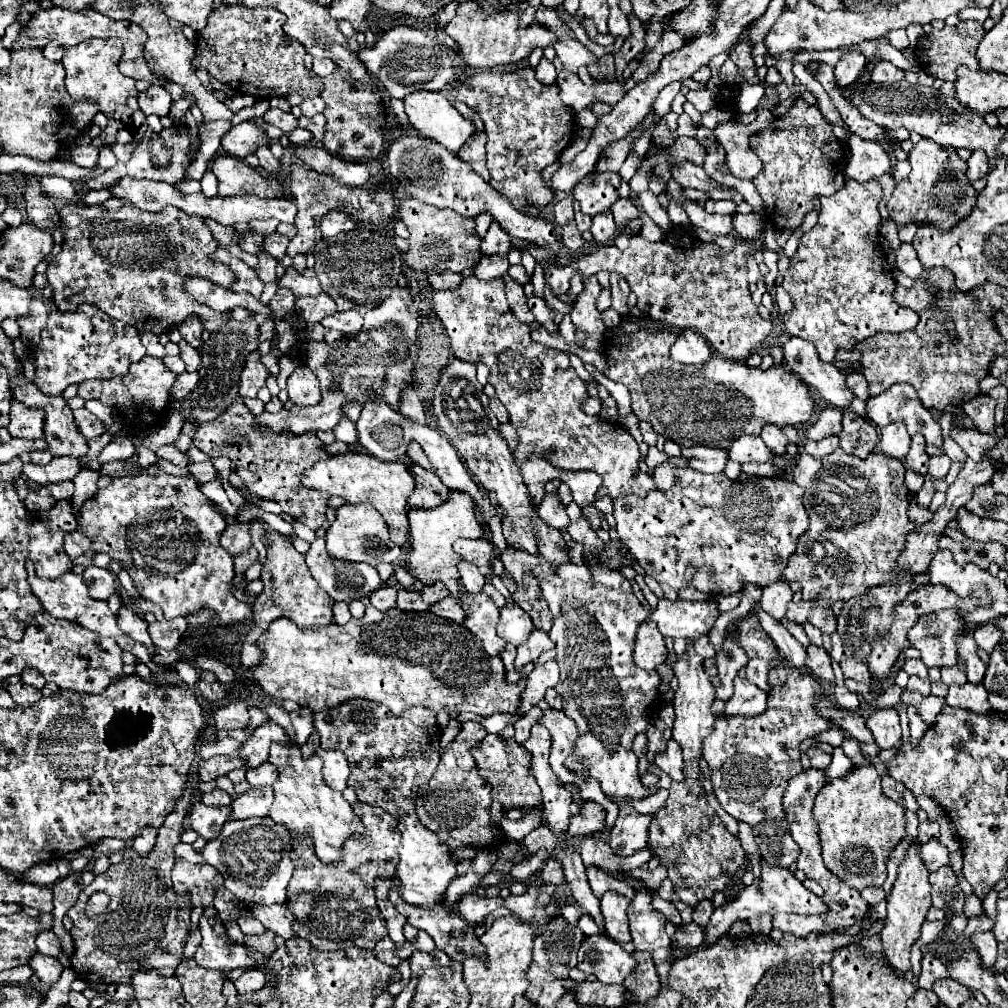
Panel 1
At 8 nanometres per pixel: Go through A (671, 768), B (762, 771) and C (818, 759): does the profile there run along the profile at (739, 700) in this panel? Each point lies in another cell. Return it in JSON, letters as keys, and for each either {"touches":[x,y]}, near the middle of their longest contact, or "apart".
{"A":"apart","B":{"touches":[751,716]},"C":"apart"}

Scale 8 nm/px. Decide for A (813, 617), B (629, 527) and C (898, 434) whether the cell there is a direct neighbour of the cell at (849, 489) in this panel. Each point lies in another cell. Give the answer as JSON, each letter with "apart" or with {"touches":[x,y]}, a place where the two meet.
{"A":{"touches":[817,599]},"B":{"touches":[805,529]},"C":{"touches":[890,456]}}

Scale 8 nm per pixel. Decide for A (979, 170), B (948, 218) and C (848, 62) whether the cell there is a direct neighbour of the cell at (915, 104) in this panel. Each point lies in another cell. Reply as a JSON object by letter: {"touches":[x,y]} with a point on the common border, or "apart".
{"A":{"touches":[985,153]},"B":{"touches":[939,144]},"C":{"touches":[850,84]}}

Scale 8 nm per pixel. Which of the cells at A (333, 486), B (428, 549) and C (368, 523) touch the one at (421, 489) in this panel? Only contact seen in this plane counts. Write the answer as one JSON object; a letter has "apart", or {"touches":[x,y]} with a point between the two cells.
{"A":{"touches":[409,497]},"B":{"touches":[432,507]},"C":"apart"}

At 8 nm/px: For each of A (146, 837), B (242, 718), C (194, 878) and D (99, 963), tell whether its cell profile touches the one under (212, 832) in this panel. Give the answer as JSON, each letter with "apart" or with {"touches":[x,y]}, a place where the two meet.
{"A":"apart","B":"apart","C":"apart","D":{"touches":[189,809]}}

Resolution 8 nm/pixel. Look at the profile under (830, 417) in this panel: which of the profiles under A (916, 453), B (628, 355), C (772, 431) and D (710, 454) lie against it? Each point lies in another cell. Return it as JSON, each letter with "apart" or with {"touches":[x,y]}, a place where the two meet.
{"A":"apart","B":{"touches":[811,419]},"C":"apart","D":"apart"}

